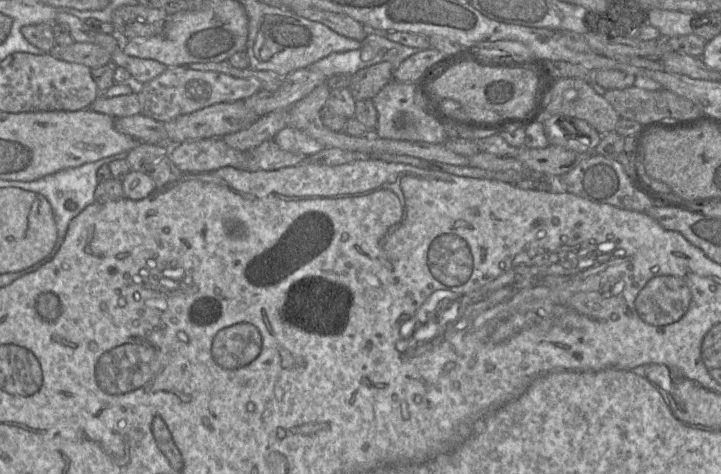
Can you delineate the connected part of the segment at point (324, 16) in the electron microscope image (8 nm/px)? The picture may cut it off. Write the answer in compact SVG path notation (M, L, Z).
M306 8L293 12L308 20L320 22L336 33L359 42L362 42L368 35L360 22L345 14L325 11L318 8Z

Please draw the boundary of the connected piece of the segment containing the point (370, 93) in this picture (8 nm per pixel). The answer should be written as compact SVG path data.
M382 61L363 68L352 75L348 89L357 100L373 99L377 93L393 80L395 67Z

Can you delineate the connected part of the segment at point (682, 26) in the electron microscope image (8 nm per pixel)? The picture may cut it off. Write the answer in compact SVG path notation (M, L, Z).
M651 9L646 12L646 23L657 28L662 37L670 38L692 34L696 14L680 11Z

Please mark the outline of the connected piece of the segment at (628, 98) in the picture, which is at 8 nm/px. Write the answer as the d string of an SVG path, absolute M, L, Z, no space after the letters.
M633 85L622 90L606 90L603 97L621 118L641 125L658 120L688 121L703 117L694 103L665 89L648 91Z

